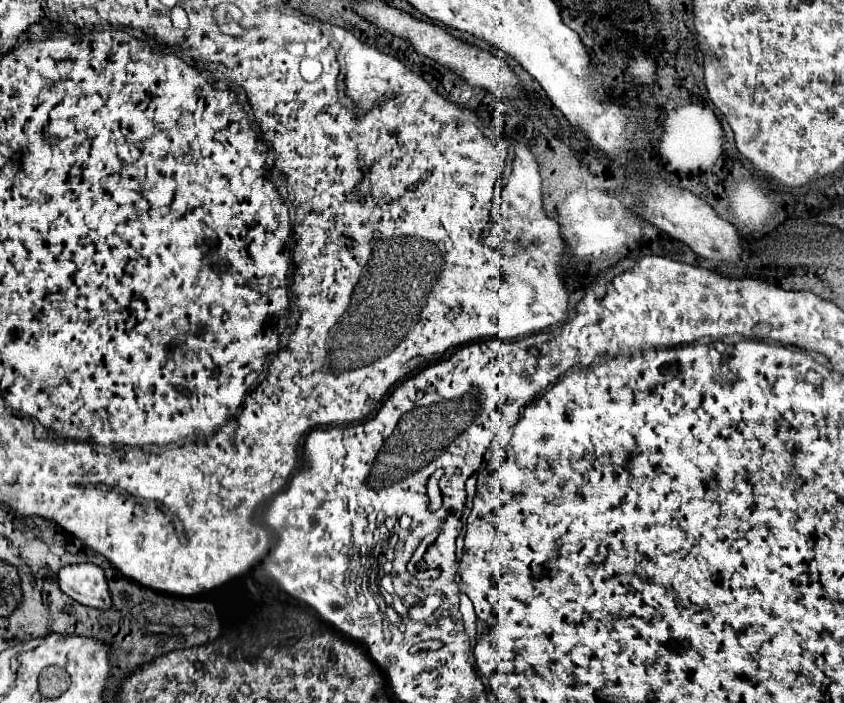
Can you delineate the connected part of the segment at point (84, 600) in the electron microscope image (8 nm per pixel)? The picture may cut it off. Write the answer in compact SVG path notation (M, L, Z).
M80 563L80 565L66 565L58 573L60 589L72 597L74 601L94 607L94 609L110 609L112 597L108 591L106 575L100 567L92 563Z

